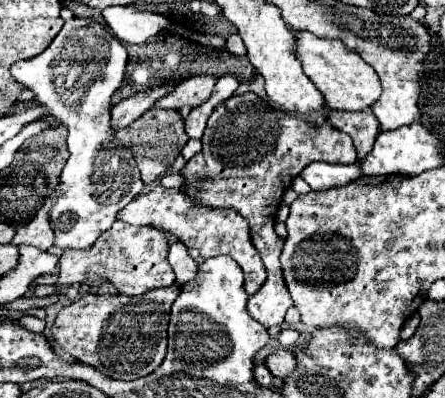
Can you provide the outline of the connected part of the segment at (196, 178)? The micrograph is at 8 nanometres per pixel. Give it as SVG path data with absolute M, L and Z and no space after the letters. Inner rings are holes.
M255 93L233 95L227 101L223 101L221 105L217 105L207 121L207 129L205 129L201 141L203 141L201 153L191 157L187 161L187 165L181 169L183 179L185 179L183 189L185 189L187 197L191 197L197 205L205 205L211 209L235 209L239 215L243 215L243 219L247 219L247 223L251 225L249 227L251 243L259 251L261 261L267 269L267 281L261 285L261 289L257 293L253 293L249 297L247 311L255 321L259 321L265 327L281 325L287 309L293 305L293 301L287 293L285 281L283 281L281 265L279 265L279 255L283 251L285 241L273 229L275 213L281 205L281 195L291 187L291 181L313 161L343 163L343 165L357 163L357 153L355 153L353 141L351 141L351 137L347 137L347 133L331 127L329 123L323 123L321 127L317 127L309 121L291 117L283 111L269 109L267 103L261 97L257 97Z

